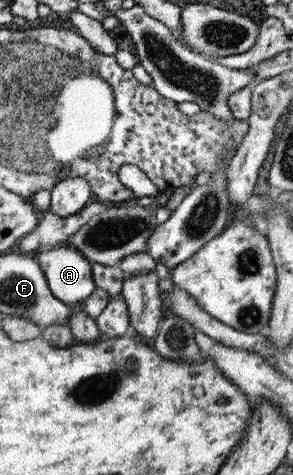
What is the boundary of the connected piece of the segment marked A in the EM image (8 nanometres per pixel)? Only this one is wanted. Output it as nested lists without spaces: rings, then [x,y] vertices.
[[[55,246],[32,253],[41,268],[50,293],[67,306],[85,300],[93,288],[90,262],[69,246]]]

